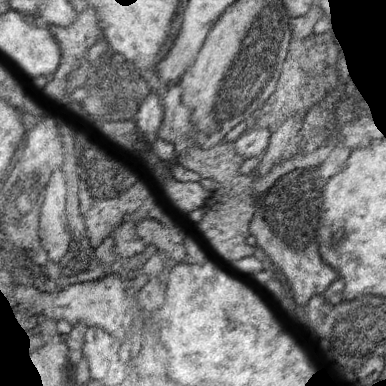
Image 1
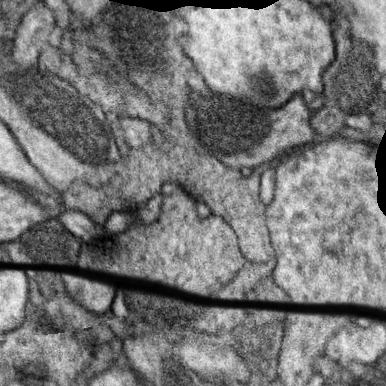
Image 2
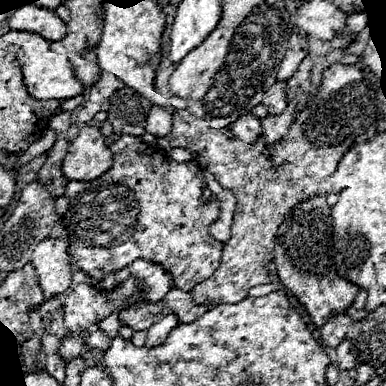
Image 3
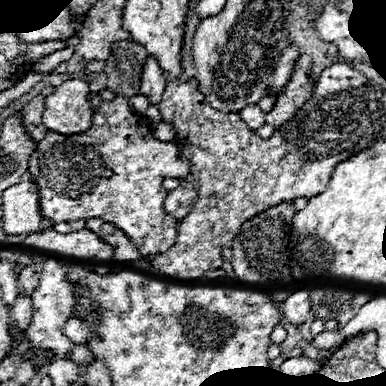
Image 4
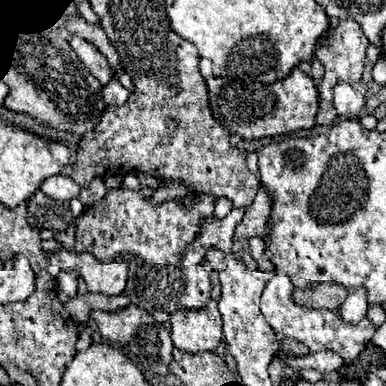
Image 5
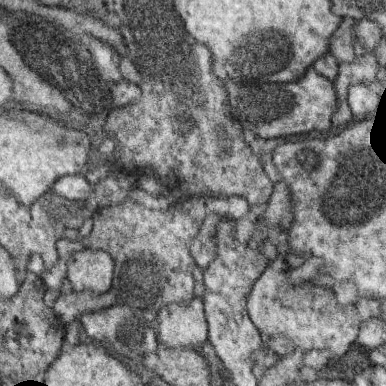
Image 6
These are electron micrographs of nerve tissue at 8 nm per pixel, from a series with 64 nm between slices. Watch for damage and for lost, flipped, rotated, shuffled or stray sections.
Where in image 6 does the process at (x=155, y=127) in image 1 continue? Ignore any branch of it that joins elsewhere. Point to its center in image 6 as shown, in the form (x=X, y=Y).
(x=71, y=187)

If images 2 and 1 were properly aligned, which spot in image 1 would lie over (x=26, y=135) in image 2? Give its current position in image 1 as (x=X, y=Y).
(x=236, y=19)

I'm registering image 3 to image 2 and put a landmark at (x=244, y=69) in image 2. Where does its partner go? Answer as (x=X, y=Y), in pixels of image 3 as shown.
(x=362, y=229)

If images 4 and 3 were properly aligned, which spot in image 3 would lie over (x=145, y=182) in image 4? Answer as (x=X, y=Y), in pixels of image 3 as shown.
(x=179, y=206)

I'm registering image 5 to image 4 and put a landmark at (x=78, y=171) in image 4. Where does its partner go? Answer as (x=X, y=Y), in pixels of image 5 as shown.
(x=164, y=273)

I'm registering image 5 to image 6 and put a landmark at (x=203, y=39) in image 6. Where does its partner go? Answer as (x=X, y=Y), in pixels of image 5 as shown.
(x=188, y=40)

